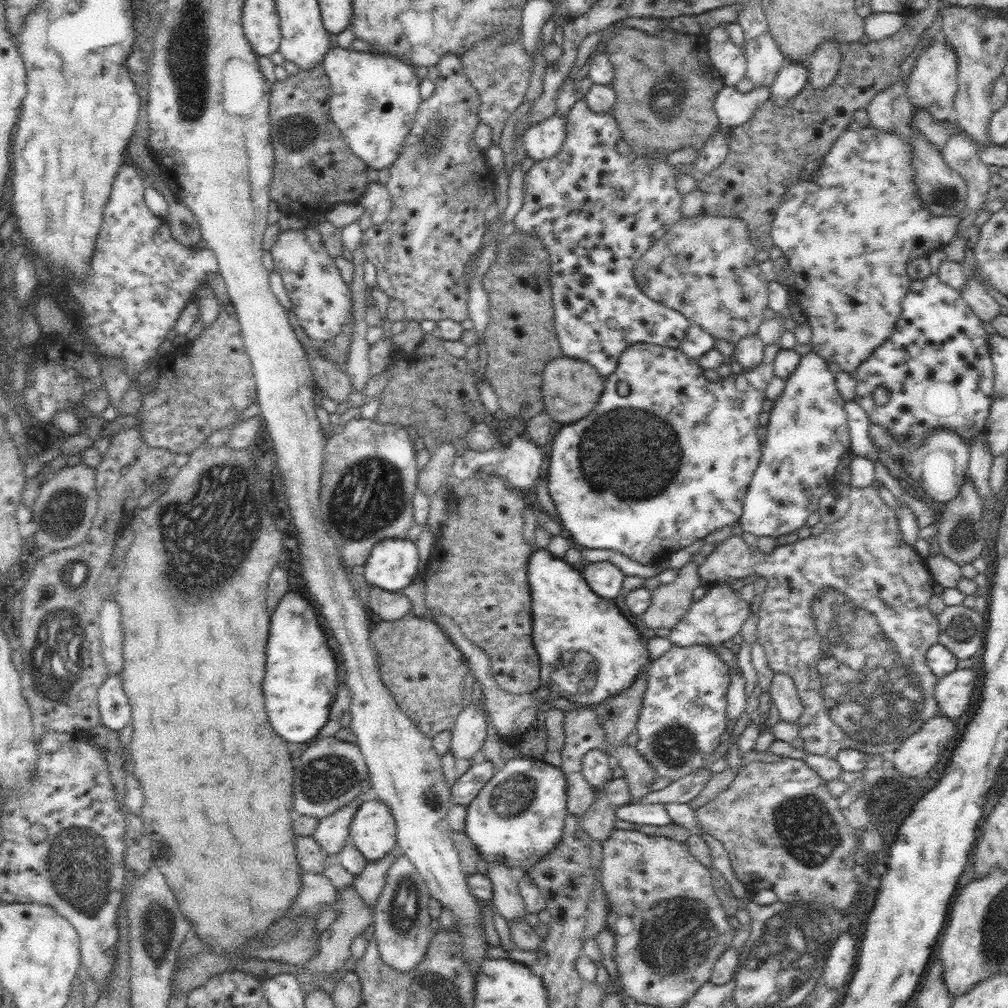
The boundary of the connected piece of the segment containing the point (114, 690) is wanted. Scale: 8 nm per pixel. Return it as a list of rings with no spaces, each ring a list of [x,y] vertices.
[[[120,675],[108,676],[97,692],[100,724],[118,732],[131,722],[131,706]]]

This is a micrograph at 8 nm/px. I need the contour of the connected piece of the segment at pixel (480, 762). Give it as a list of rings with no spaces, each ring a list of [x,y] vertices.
[[[481,757],[476,758],[472,765],[451,786],[454,804],[468,807],[473,798],[484,788],[497,769],[493,764]]]

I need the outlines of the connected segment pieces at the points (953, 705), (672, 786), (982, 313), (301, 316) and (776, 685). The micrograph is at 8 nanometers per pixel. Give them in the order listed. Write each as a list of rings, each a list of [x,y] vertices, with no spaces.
[[[959,667],[950,675],[938,680],[935,688],[935,699],[938,701],[940,714],[953,720],[960,718],[962,713],[968,710],[977,678],[974,670],[970,670],[970,668],[962,670]]]
[[[708,766],[692,772],[688,776],[683,776],[678,780],[672,781],[668,786],[658,791],[650,791],[639,802],[642,804],[664,804],[670,803],[689,803],[696,798],[700,791],[706,786],[706,783],[712,777],[708,771]]]
[[[969,273],[961,295],[981,321],[992,322],[1000,314],[1000,304],[986,292],[986,287],[972,273]]]
[[[303,228],[286,229],[271,250],[274,270],[281,274],[297,320],[310,340],[332,341],[351,317],[353,302],[351,287],[344,282],[338,267],[321,242],[310,242]]]
[[[774,673],[769,693],[780,720],[798,725],[803,706],[793,679],[788,674]]]

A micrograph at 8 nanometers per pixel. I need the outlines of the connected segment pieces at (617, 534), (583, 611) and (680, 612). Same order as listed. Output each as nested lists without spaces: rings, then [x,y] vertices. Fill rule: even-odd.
[[[778,340],[766,344],[763,361],[756,368],[746,368],[740,374],[731,374],[728,377],[720,377],[718,381],[710,381],[704,377],[703,369],[697,359],[686,356],[679,348],[667,346],[652,346],[640,344],[630,346],[620,356],[616,370],[605,377],[603,394],[594,406],[592,412],[570,425],[560,426],[560,431],[553,439],[550,466],[547,480],[548,490],[560,516],[563,531],[573,540],[575,546],[585,548],[612,549],[629,556],[636,562],[648,564],[665,560],[686,546],[696,542],[698,538],[704,539],[708,534],[723,526],[738,524],[743,509],[743,500],[746,496],[754,471],[758,468],[762,456],[763,444],[758,439],[758,416],[763,412],[766,397],[766,386],[775,376],[773,364],[776,353],[779,351]],[[578,466],[582,468],[588,482],[578,480]],[[598,494],[602,496],[602,506],[598,507]]]
[[[547,548],[538,549],[533,551],[530,555],[529,563],[527,566],[527,577],[531,592],[532,604],[532,641],[534,644],[534,649],[538,653],[538,659],[540,660],[540,677],[542,685],[549,688],[550,691],[557,694],[561,698],[566,698],[570,702],[575,704],[580,704],[581,706],[594,706],[598,703],[601,703],[604,699],[609,699],[610,696],[618,694],[621,690],[624,690],[624,687],[628,688],[630,685],[636,682],[638,674],[640,672],[647,672],[647,666],[652,662],[648,647],[646,648],[642,644],[642,636],[640,631],[638,631],[634,624],[631,624],[628,621],[628,618],[618,610],[618,606],[614,604],[613,600],[608,598],[600,598],[596,595],[586,582],[586,579],[583,577],[580,566],[571,565],[570,563],[564,561],[560,557],[555,557]]]
[[[699,560],[686,563],[678,570],[673,582],[661,584],[651,591],[649,608],[642,614],[650,629],[672,629],[690,610],[693,590],[701,585],[698,576]]]

